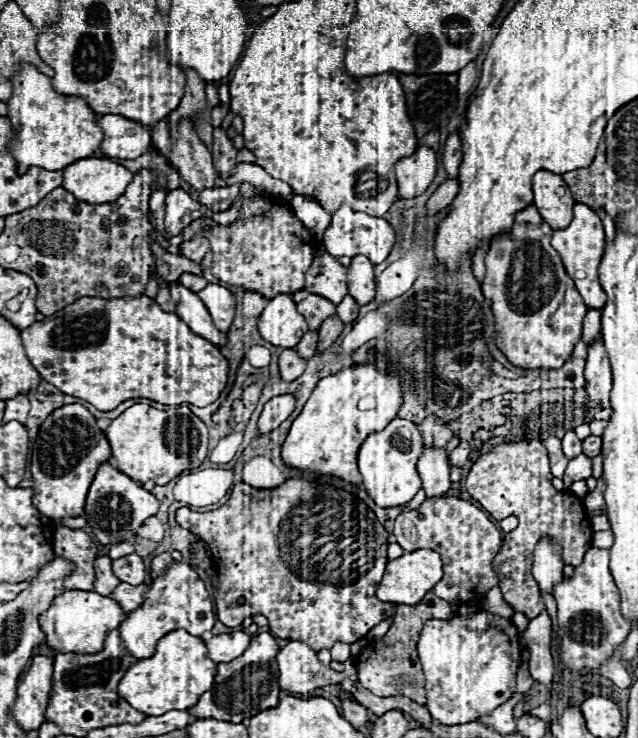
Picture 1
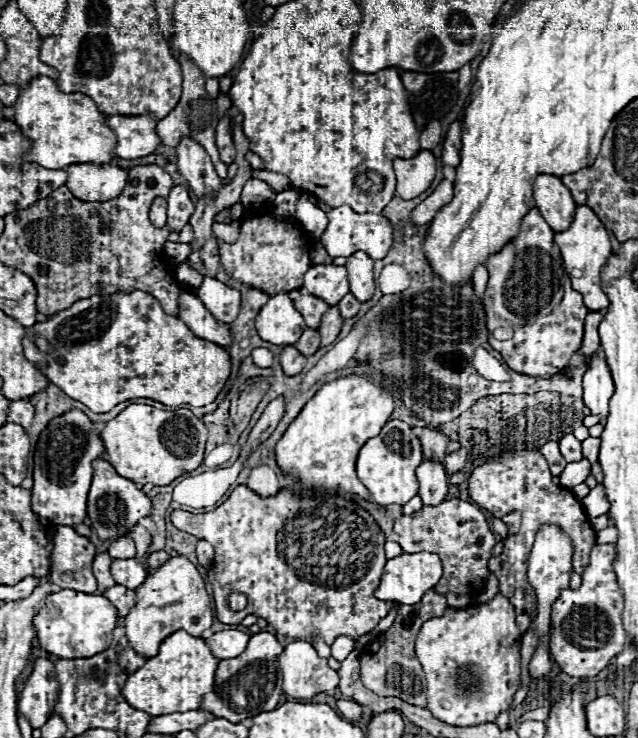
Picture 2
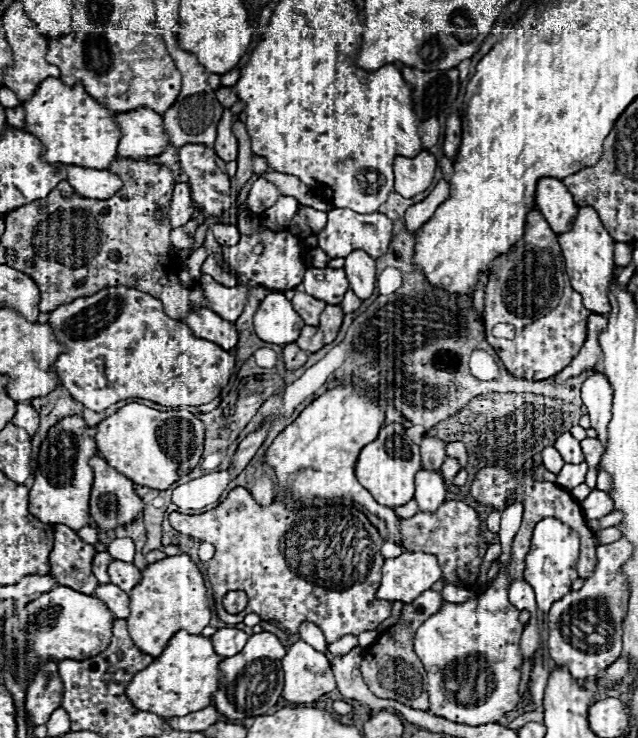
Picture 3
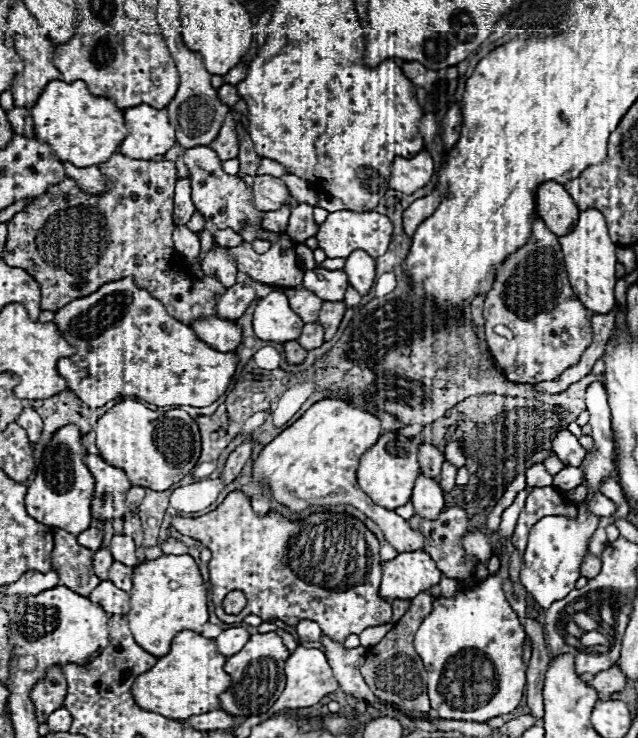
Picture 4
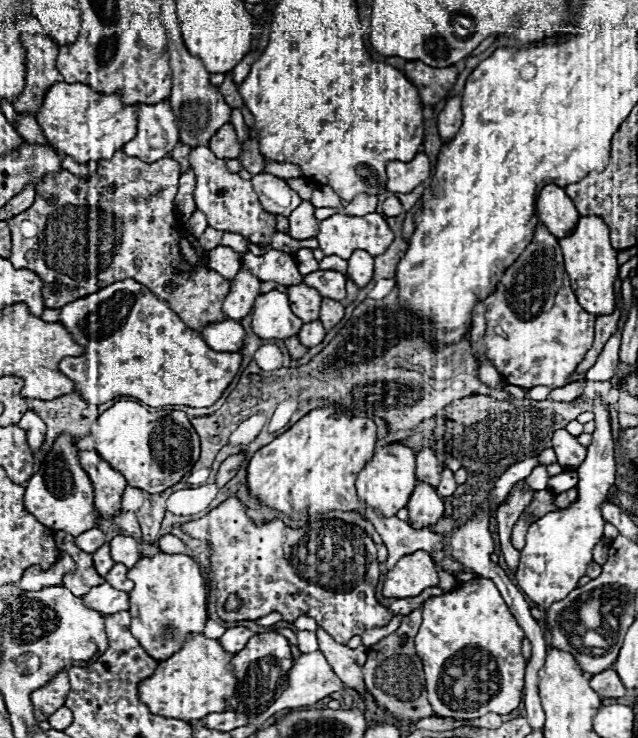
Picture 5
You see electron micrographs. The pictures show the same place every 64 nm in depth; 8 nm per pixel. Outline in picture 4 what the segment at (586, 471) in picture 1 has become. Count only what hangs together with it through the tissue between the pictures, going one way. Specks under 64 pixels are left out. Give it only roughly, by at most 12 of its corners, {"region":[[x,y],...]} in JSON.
{"region":[[564,466],[552,480],[560,492],[582,484],[582,468]]}

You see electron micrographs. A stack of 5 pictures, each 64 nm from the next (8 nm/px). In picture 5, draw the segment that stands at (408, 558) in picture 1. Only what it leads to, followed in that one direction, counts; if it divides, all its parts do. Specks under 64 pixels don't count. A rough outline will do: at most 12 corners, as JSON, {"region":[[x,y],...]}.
{"region":[[430,554],[402,556],[388,572],[386,598],[414,598],[438,586]]}

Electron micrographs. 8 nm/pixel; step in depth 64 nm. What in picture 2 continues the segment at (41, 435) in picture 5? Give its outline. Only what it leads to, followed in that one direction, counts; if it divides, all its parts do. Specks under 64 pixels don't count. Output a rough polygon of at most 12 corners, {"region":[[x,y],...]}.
{"region":[[26,400],[12,402],[8,422],[30,430],[34,406]]}

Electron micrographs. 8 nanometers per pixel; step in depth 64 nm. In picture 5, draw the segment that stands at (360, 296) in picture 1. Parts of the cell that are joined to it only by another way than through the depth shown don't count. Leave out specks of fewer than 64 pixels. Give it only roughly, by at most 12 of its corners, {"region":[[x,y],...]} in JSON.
{"region":[[356,250],[346,272],[360,288],[374,276],[374,256]]}

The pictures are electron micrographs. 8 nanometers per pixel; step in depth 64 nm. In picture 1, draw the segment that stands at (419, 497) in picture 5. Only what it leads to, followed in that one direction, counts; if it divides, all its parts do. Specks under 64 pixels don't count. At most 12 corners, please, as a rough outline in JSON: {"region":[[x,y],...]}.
{"region":[[424,448],[418,476],[426,498],[450,488],[448,452]]}

